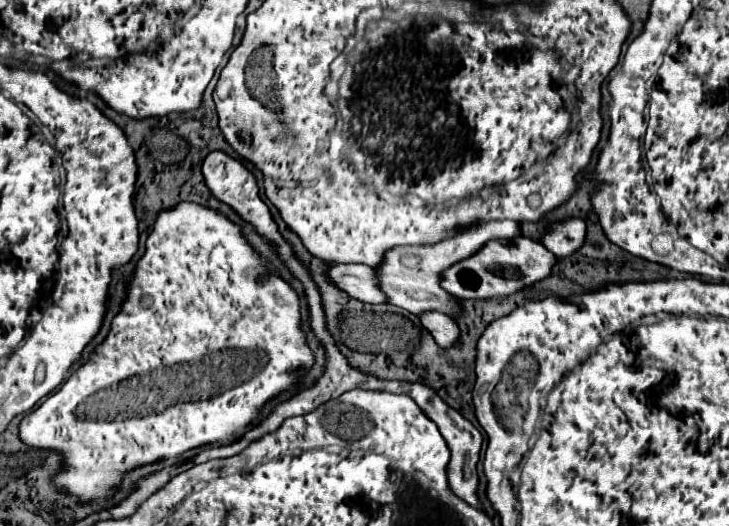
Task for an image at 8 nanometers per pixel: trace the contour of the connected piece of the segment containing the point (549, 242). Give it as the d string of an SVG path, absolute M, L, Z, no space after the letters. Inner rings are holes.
M567 219L555 225L551 231L545 233L541 243L557 255L557 259L565 259L573 255L585 243L585 221L583 219Z

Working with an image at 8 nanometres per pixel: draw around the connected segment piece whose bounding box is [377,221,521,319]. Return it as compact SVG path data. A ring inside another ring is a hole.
M489 221L489 223L481 223L473 229L469 229L465 233L459 233L453 239L445 239L435 245L393 247L385 253L385 263L377 269L381 289L387 293L391 305L397 305L413 315L423 315L425 311L441 311L453 319L459 319L461 301L457 297L451 297L441 287L441 273L456 262L477 253L477 249L485 247L489 241L509 241L509 239L517 237L519 233L521 233L519 223L515 223L515 221Z

